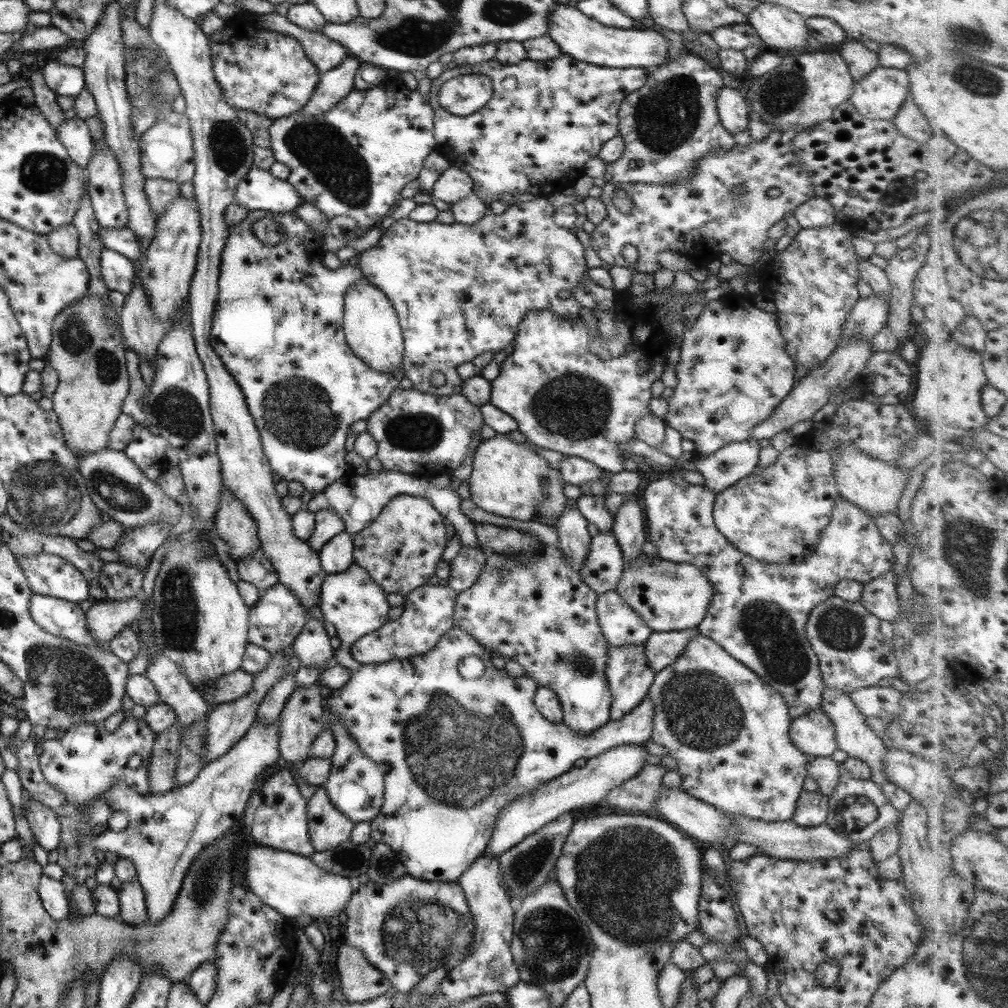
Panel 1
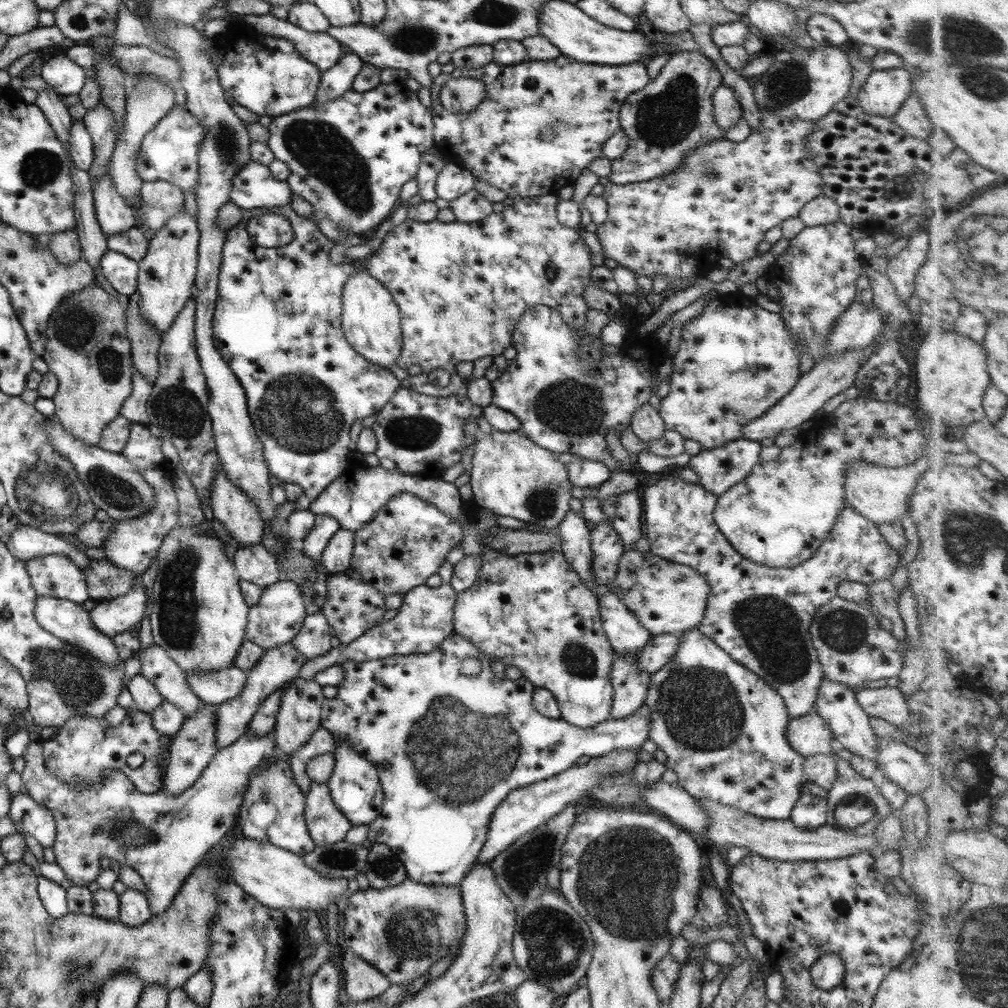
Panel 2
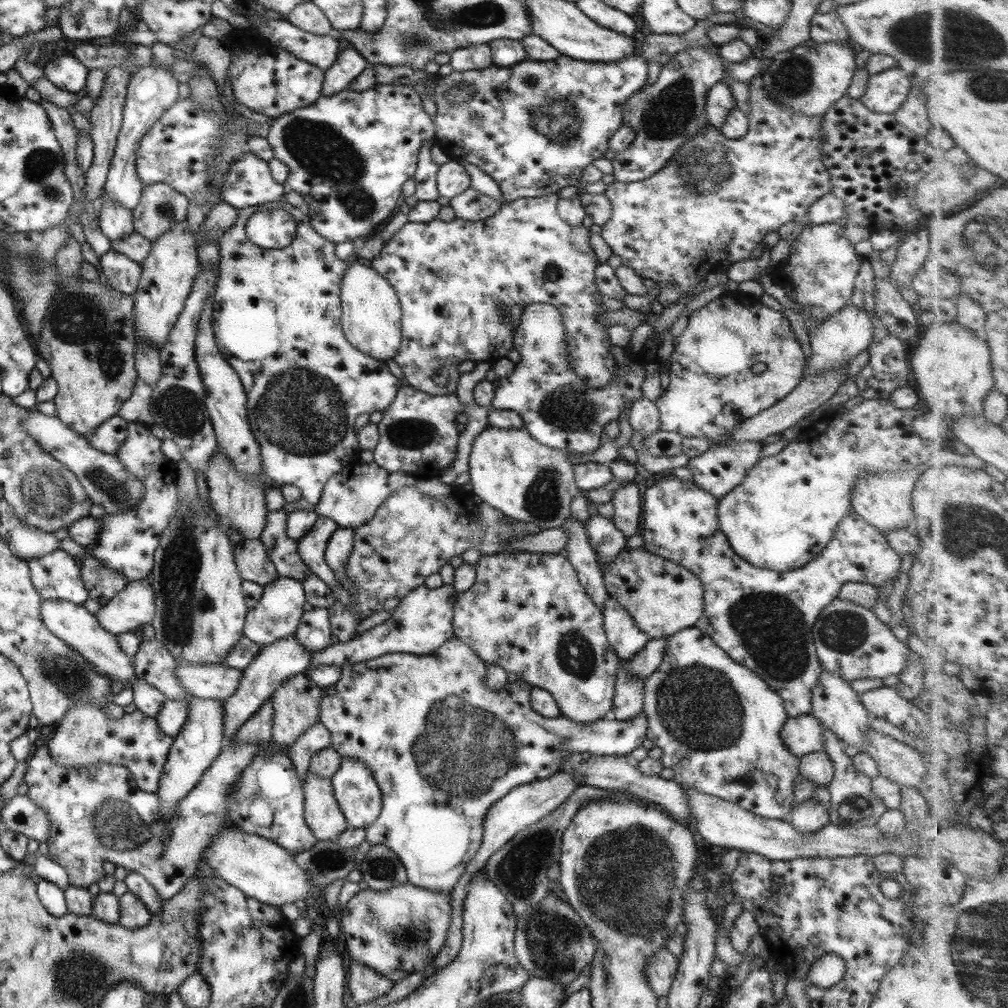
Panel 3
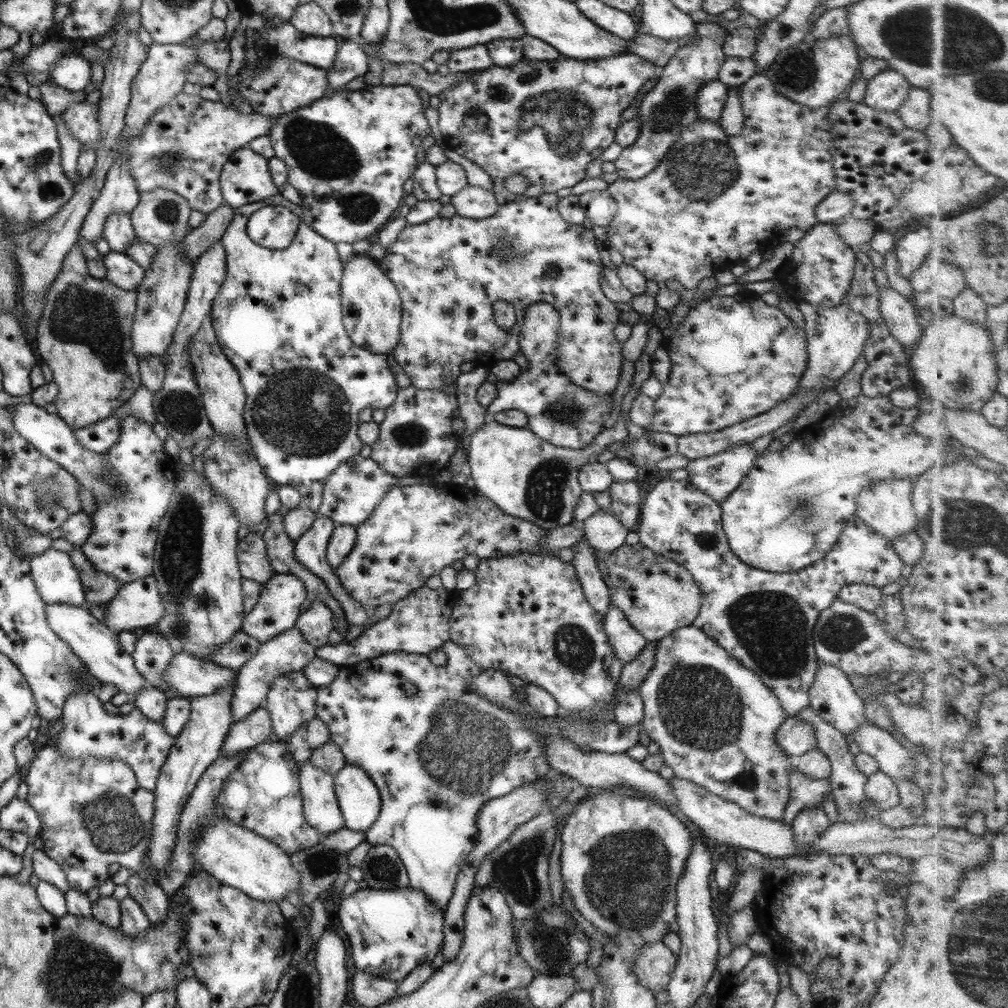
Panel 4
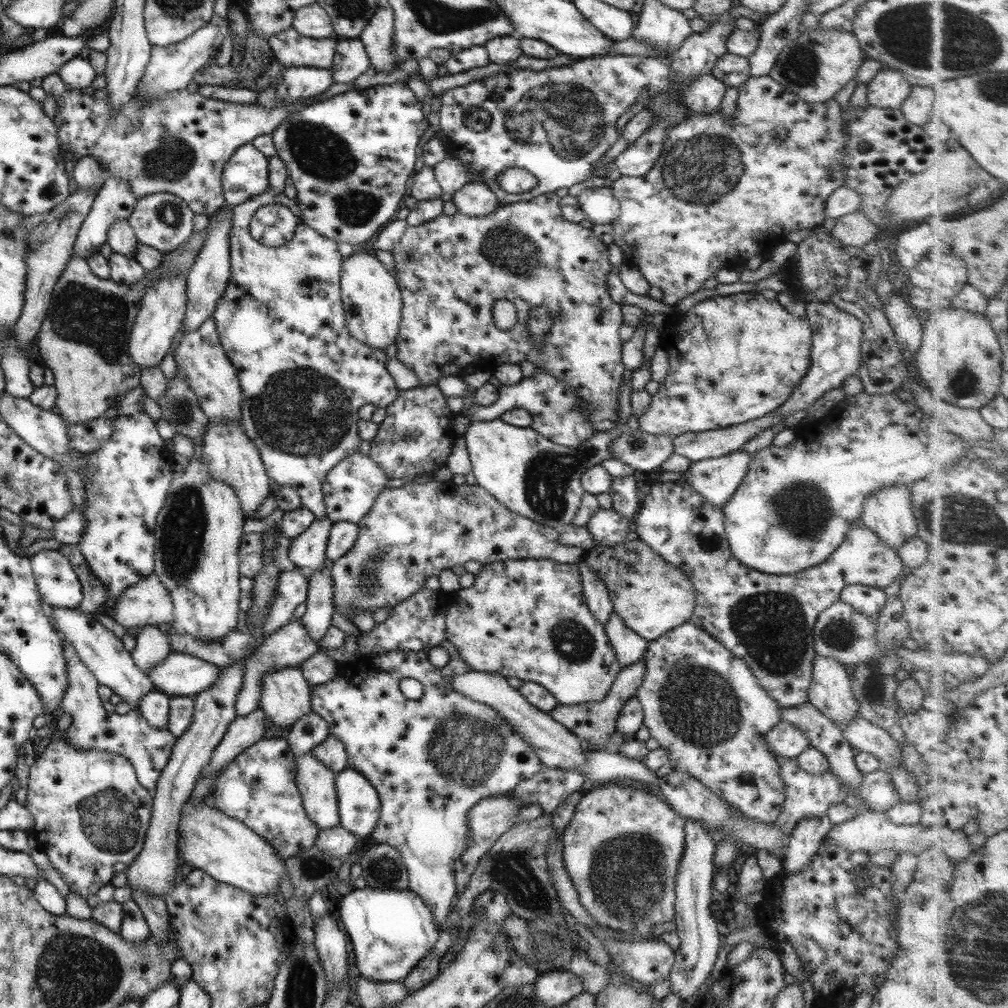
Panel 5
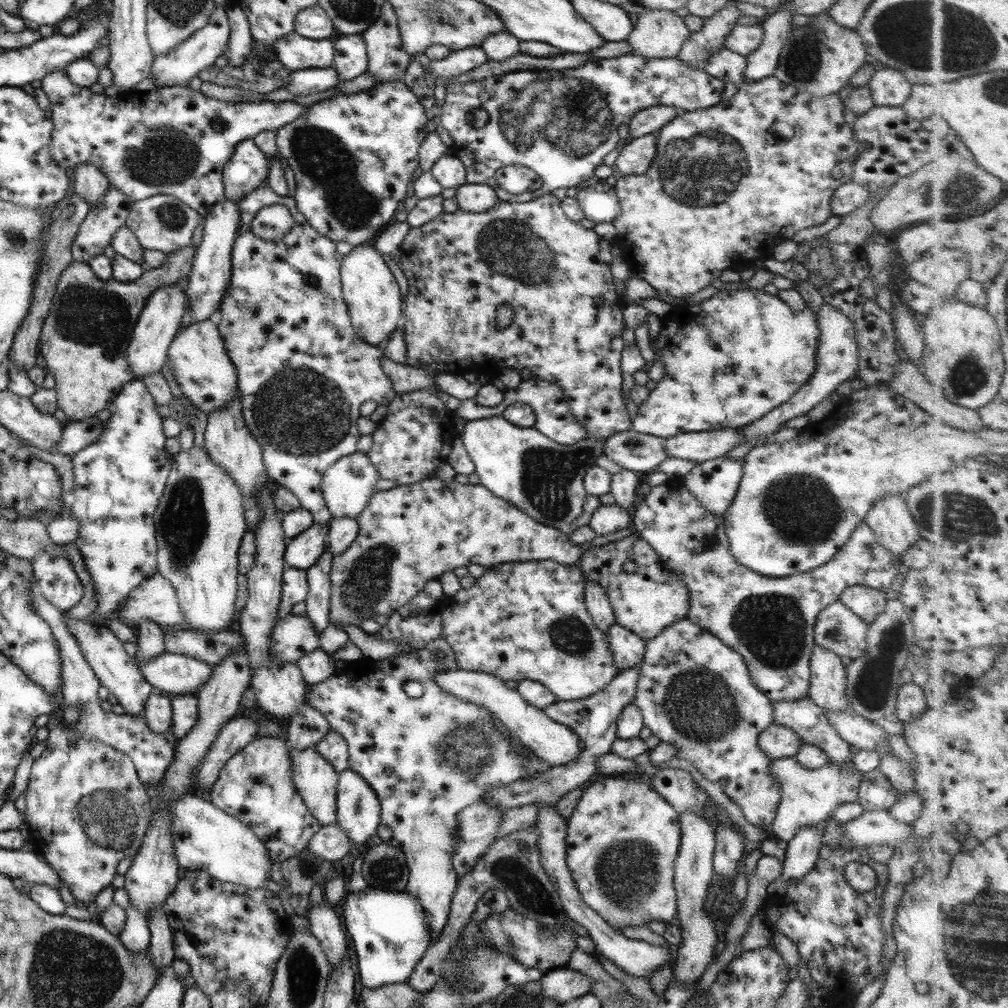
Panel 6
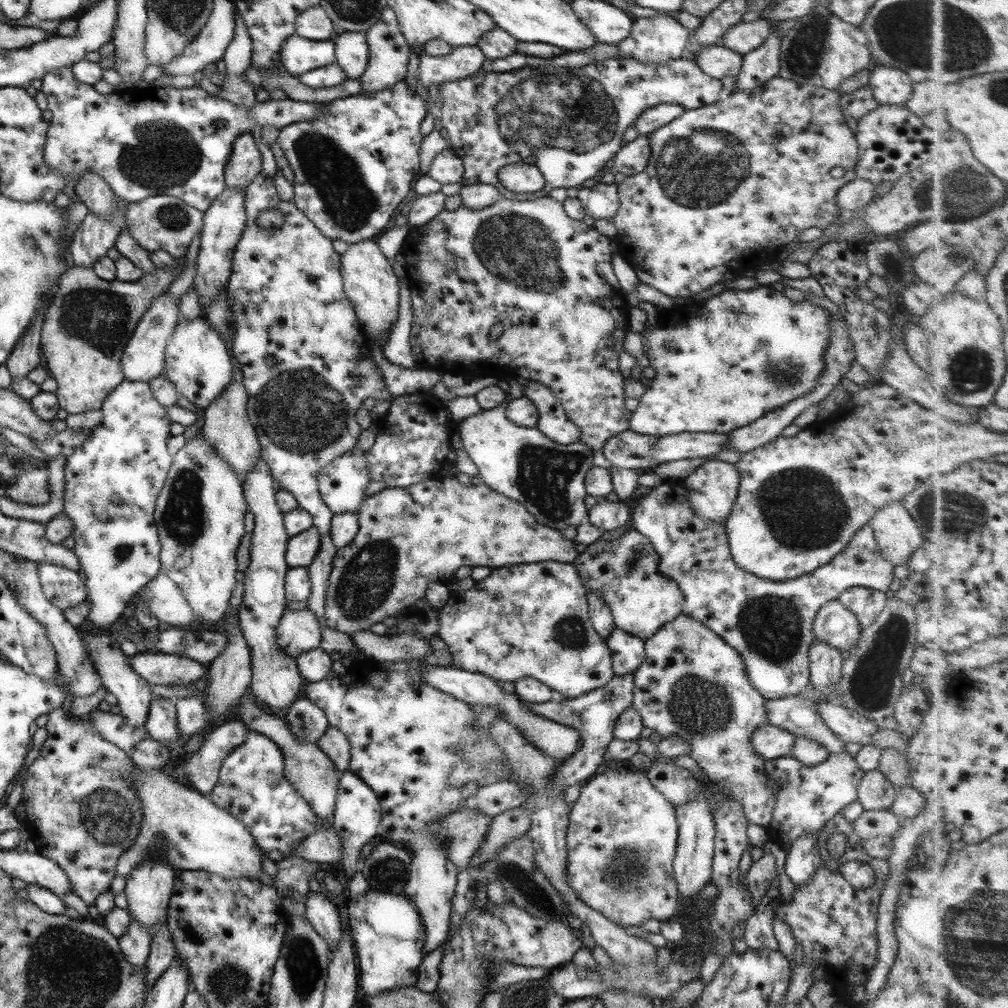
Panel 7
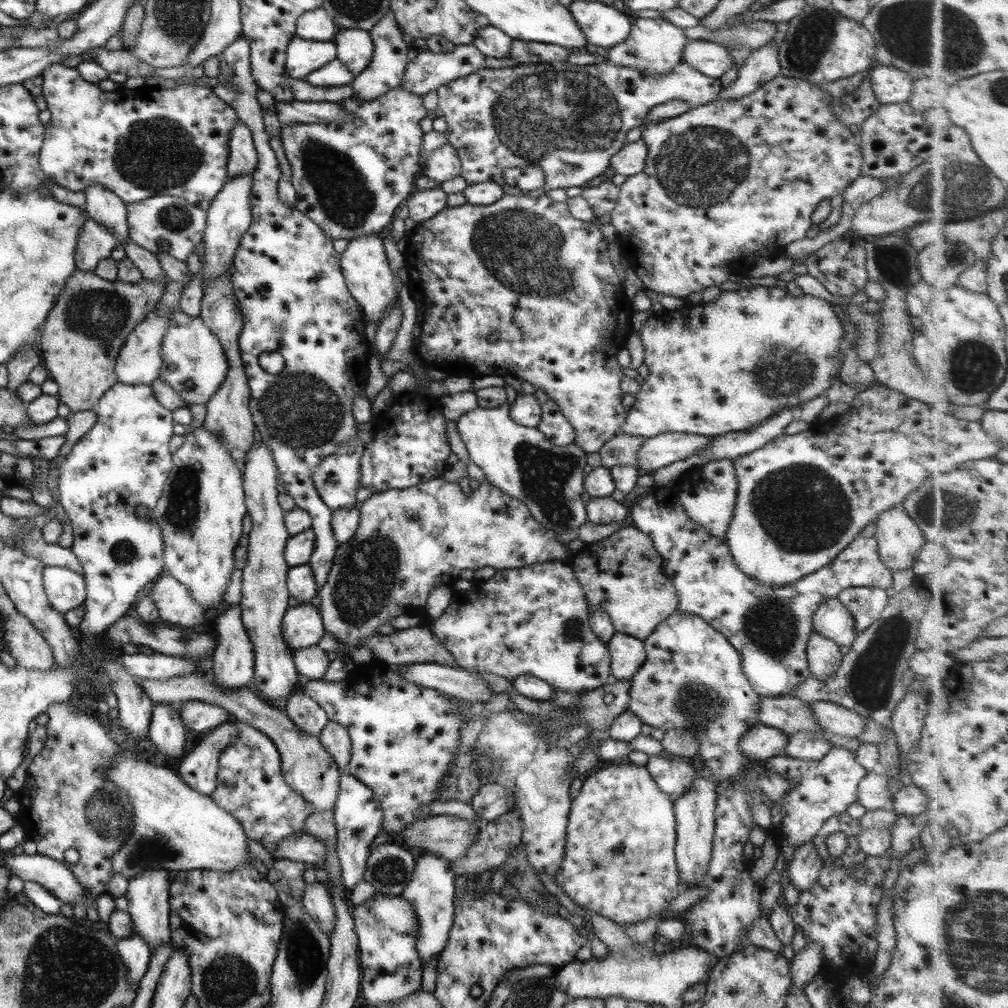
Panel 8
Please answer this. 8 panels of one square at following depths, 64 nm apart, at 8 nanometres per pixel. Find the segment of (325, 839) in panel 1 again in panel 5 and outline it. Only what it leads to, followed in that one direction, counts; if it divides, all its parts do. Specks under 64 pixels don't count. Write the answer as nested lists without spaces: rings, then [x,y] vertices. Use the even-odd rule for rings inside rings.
[[[311,753],[295,759],[295,784],[307,817],[323,830],[339,825],[335,773]]]

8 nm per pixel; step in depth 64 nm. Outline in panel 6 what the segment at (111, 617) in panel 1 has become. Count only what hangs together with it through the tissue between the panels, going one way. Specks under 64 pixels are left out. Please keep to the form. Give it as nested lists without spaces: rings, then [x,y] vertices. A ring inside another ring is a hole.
[[[157,572],[129,592],[116,614],[128,626],[151,620],[159,626],[172,627],[183,621],[173,586]]]

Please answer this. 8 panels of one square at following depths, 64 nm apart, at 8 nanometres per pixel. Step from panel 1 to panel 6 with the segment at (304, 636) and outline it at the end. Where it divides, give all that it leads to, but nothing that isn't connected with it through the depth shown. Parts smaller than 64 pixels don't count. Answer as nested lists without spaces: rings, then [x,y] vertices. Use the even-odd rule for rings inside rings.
[[[324,548],[315,565],[306,570],[308,592],[303,604],[305,605],[305,616],[311,622],[317,636],[330,626],[328,609],[332,557],[327,548]]]

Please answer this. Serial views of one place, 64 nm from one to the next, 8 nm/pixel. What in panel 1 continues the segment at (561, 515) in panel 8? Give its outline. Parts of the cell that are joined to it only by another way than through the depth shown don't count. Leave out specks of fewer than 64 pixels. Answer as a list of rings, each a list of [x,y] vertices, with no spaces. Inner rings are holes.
[[[487,433],[483,442],[476,446],[475,454],[472,456],[471,473],[467,480],[469,486],[469,499],[477,508],[482,508],[489,514],[511,518],[511,520],[535,520],[535,522],[551,522],[556,520],[563,510],[562,488],[555,478],[559,475],[556,465],[547,463],[541,456],[537,455],[527,443],[517,443],[509,439],[509,434]]]

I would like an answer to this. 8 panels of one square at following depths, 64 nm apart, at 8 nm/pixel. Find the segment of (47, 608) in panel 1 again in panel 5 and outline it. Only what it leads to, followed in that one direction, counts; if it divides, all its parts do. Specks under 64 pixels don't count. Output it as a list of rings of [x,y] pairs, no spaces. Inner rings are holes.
[[[53,607],[51,610],[51,624],[55,632],[59,632],[62,638],[73,646],[79,661],[91,671],[95,680],[101,686],[110,688],[113,694],[120,696],[130,710],[137,709],[137,702],[143,694],[155,690],[148,676],[135,666],[130,654],[124,650],[121,640],[101,626],[92,615],[81,613],[77,608]]]

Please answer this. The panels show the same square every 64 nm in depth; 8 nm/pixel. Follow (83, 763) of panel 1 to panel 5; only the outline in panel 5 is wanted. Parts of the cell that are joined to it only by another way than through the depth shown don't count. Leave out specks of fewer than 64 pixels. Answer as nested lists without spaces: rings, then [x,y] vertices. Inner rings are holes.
[[[62,638],[62,656],[65,662],[67,689],[63,693],[59,711],[65,711],[71,717],[71,725],[65,730],[63,739],[71,749],[95,749],[125,757],[131,763],[137,782],[154,793],[160,770],[169,758],[176,738],[164,728],[149,727],[138,709],[130,710],[126,716],[108,715],[97,695],[100,685],[91,671],[76,656],[73,646]]]

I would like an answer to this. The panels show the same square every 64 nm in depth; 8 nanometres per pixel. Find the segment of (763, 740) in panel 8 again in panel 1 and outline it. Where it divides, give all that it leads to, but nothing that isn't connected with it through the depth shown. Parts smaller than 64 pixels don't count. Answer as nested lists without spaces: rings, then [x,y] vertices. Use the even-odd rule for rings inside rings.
[[[817,708],[791,720],[788,729],[793,746],[797,746],[810,759],[829,757],[836,748],[833,726],[820,711]]]

